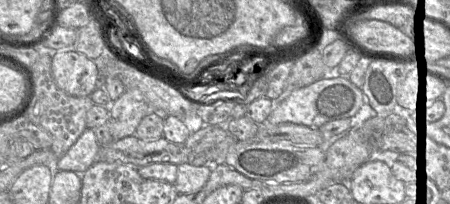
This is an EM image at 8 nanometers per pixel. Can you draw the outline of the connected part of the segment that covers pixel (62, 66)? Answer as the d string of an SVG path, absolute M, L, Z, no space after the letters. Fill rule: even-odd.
M74 48L52 53L51 72L58 88L73 96L89 96L100 84L94 60Z

